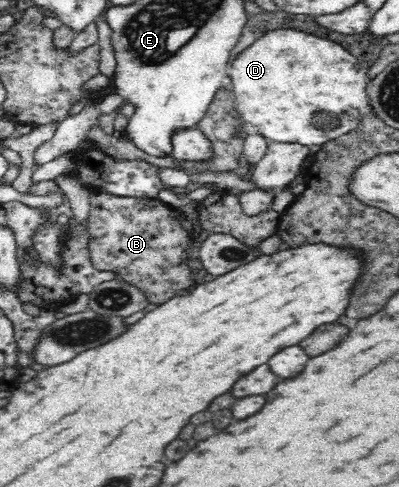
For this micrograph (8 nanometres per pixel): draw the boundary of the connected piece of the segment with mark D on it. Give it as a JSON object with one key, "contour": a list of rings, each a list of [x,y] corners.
{"contour":[[[278,29],[258,38],[233,62],[226,69],[235,98],[235,110],[244,123],[256,126],[258,134],[268,142],[296,143],[308,148],[314,144],[324,144],[353,131],[360,124],[362,116],[370,112],[366,96],[366,70],[358,70],[358,60],[340,44],[328,39],[298,30]]]}

